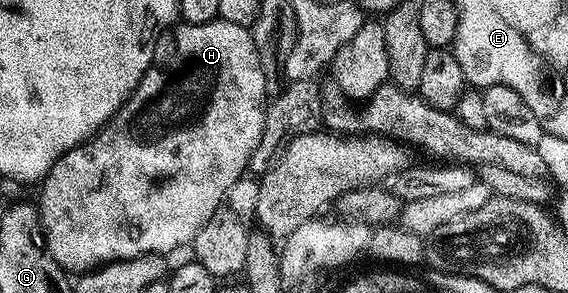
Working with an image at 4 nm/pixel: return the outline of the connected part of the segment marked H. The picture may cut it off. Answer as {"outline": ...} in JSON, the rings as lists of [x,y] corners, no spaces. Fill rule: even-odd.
{"outline":[[[220,19],[198,25],[181,23],[176,29],[177,34],[173,37],[174,53],[169,66],[166,69],[149,68],[143,75],[139,87],[121,106],[121,110],[108,123],[102,125],[88,141],[61,156],[40,182],[41,201],[36,202],[39,229],[43,234],[46,253],[52,257],[56,265],[61,266],[62,270],[74,269],[74,274],[80,275],[88,273],[91,269],[99,269],[102,265],[108,265],[111,261],[126,261],[144,253],[169,255],[172,249],[181,249],[184,245],[186,248],[195,239],[203,223],[207,223],[207,219],[215,215],[215,207],[219,207],[223,195],[227,195],[227,190],[231,188],[231,183],[246,176],[250,168],[253,152],[255,147],[259,147],[259,139],[263,135],[267,104],[263,67],[253,42],[252,32],[246,26],[227,23]]]}

